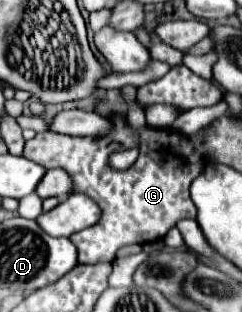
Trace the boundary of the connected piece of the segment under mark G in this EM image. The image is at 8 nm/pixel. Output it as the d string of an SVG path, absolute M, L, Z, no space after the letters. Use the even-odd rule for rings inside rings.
M114 114L110 120L112 120L114 130L112 130L110 134L106 134L106 136L84 136L84 138L82 138L82 136L64 136L64 134L54 134L54 132L40 132L40 134L36 134L36 138L32 138L32 140L26 142L26 146L24 146L24 154L22 154L24 158L28 158L28 160L32 160L32 162L36 162L36 164L40 164L40 166L44 166L46 170L50 170L50 168L62 168L62 170L66 170L66 172L70 174L70 178L72 178L72 190L70 190L70 194L74 194L74 192L86 194L86 196L90 196L92 200L96 200L96 204L100 206L100 210L102 210L102 218L98 220L98 224L94 224L92 228L86 228L86 230L76 232L76 234L70 236L72 244L74 244L76 250L78 250L78 264L112 262L112 260L114 260L114 254L116 254L116 250L118 250L120 246L126 246L126 244L148 244L148 242L160 240L160 238L166 236L166 232L168 232L172 226L176 226L178 220L182 220L182 218L196 218L196 206L194 206L194 202L192 202L192 198L190 198L190 184L192 184L194 178L200 176L200 172L204 170L204 164L206 164L206 162L204 162L204 156L196 150L194 140L192 140L190 136L180 134L180 132L174 132L174 130L160 130L160 128L150 128L150 126L144 126L144 128L140 128L140 130L132 130L124 114ZM130 148L138 148L138 152L140 152L140 154L138 154L138 160L136 160L126 172L114 172L114 170L108 166L108 156L110 156L112 152Z

